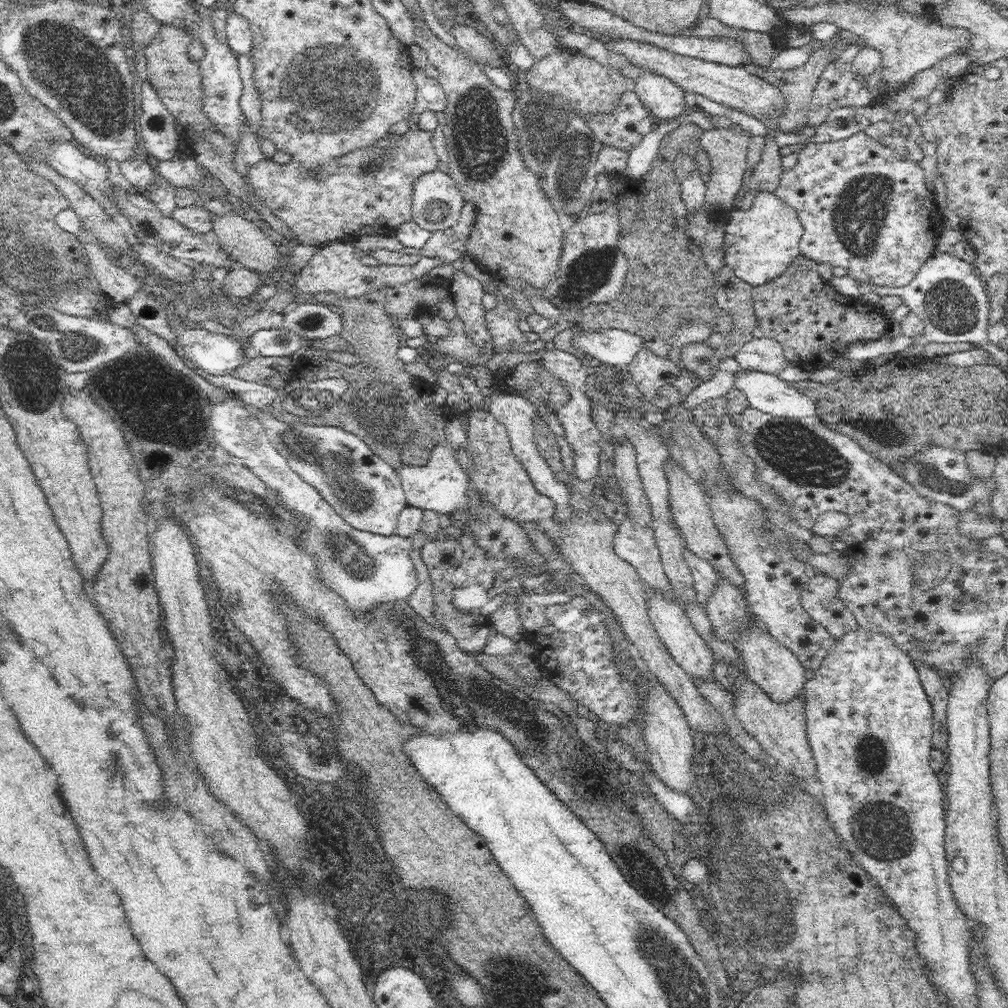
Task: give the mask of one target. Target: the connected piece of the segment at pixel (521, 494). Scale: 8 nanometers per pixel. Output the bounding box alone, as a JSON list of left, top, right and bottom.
[466,407,554,522]

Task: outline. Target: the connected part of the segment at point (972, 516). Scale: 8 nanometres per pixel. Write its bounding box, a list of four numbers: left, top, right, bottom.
[960,510,1004,541]

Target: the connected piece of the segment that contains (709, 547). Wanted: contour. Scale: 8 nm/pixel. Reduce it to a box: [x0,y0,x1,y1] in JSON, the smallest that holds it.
[664,459,745,588]

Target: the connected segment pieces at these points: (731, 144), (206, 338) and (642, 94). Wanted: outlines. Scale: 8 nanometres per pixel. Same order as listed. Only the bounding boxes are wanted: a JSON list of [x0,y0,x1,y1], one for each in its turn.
[[699,125,751,216],[176,328,245,375],[633,73,685,121]]

